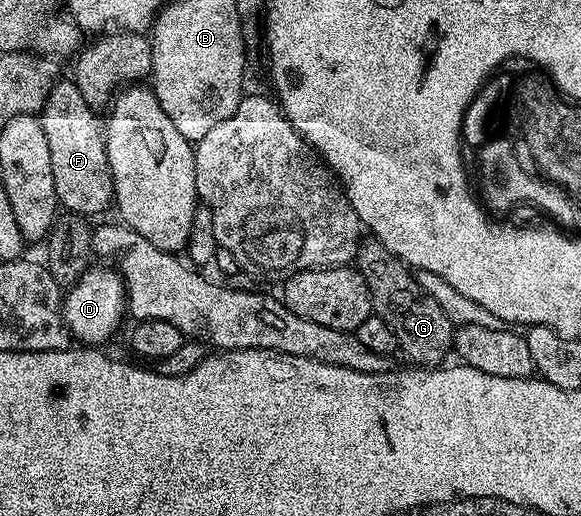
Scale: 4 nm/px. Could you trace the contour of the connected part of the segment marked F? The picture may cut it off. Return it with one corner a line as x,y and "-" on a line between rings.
60,81
49,92
43,109
38,115
41,128
45,128
45,140
49,140
49,164
53,164
53,188
59,198
59,206
72,215
99,214
113,202
115,189
111,169
107,163
107,139
102,121
95,119
96,111
85,104
85,96
76,88
74,81

